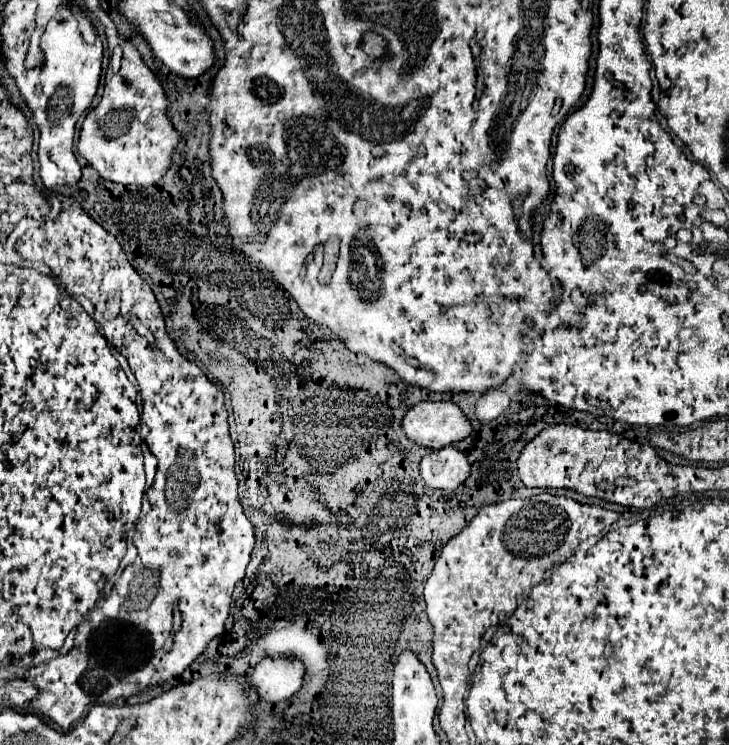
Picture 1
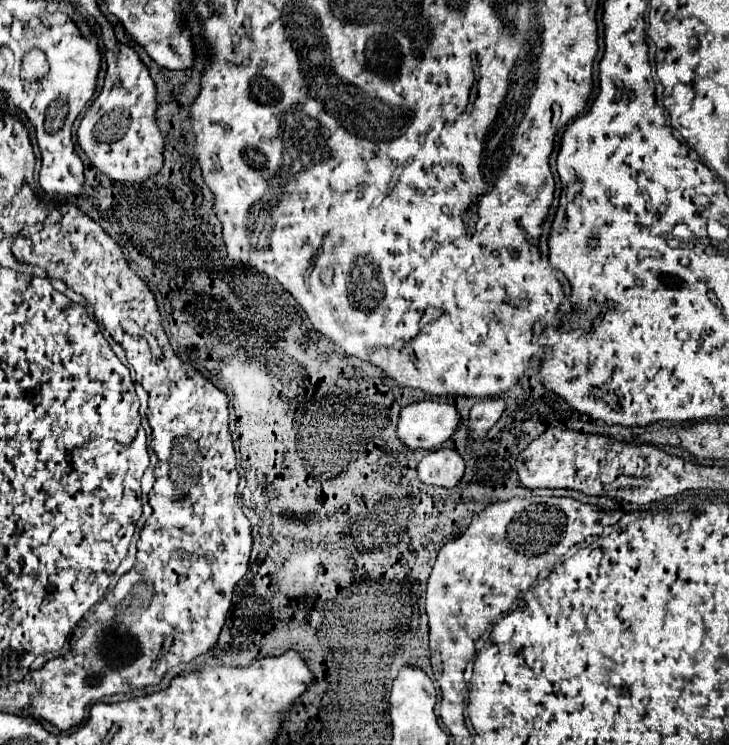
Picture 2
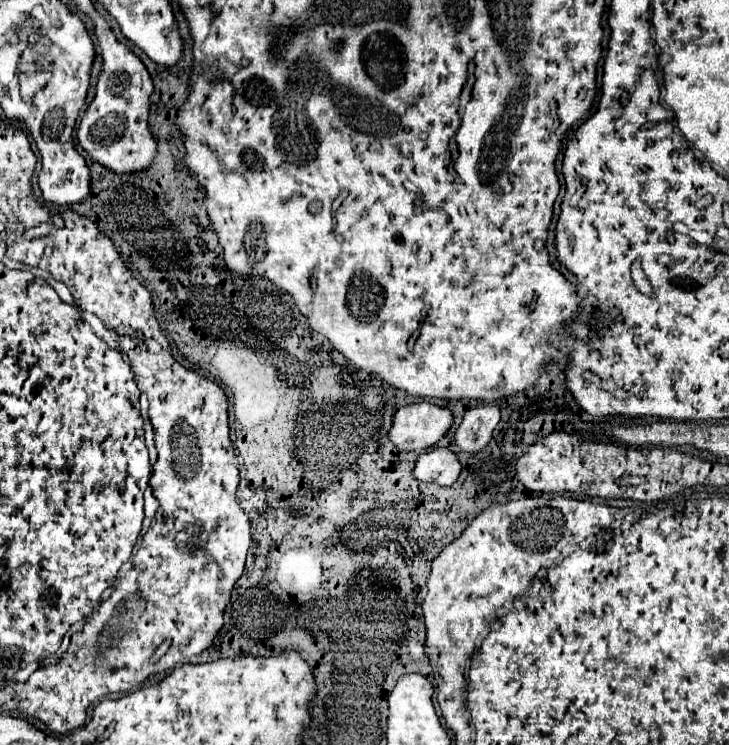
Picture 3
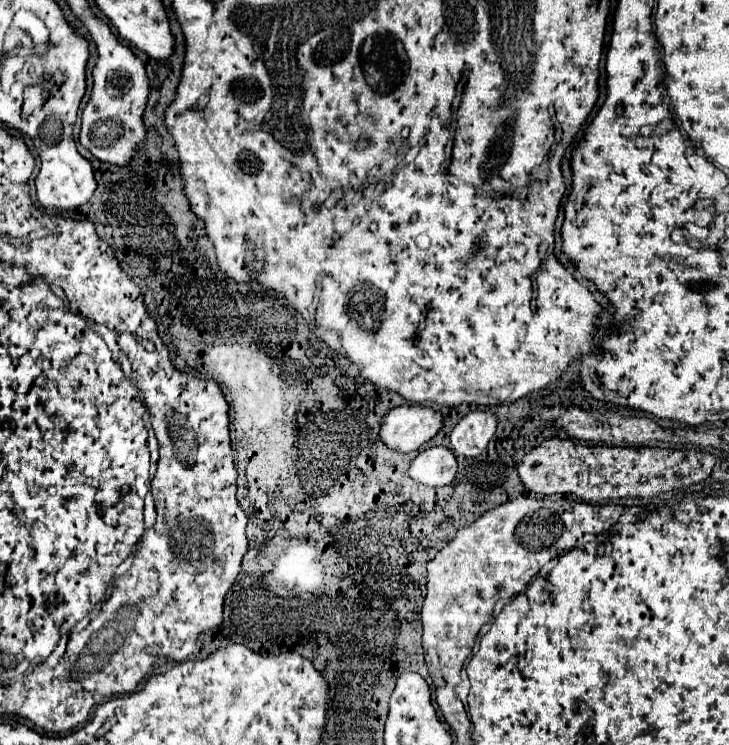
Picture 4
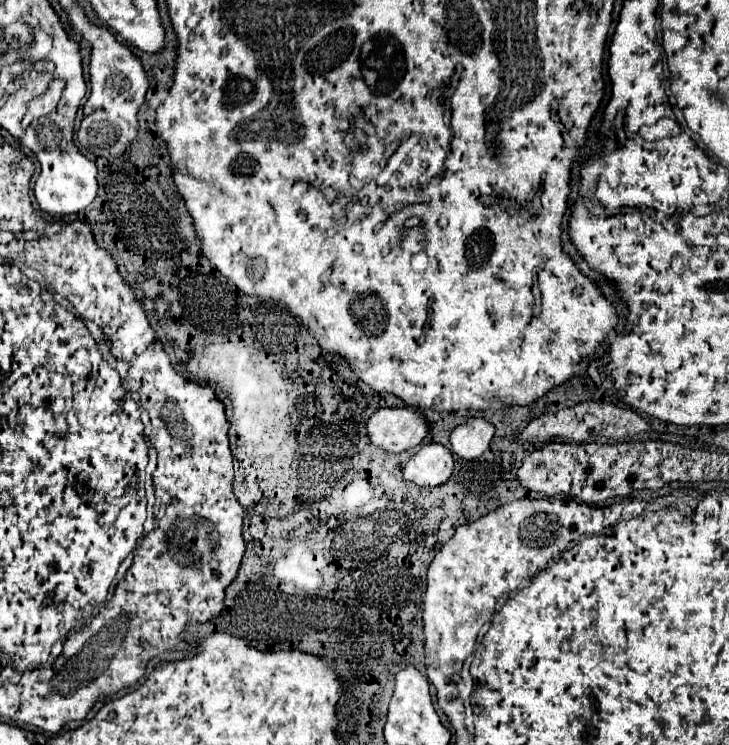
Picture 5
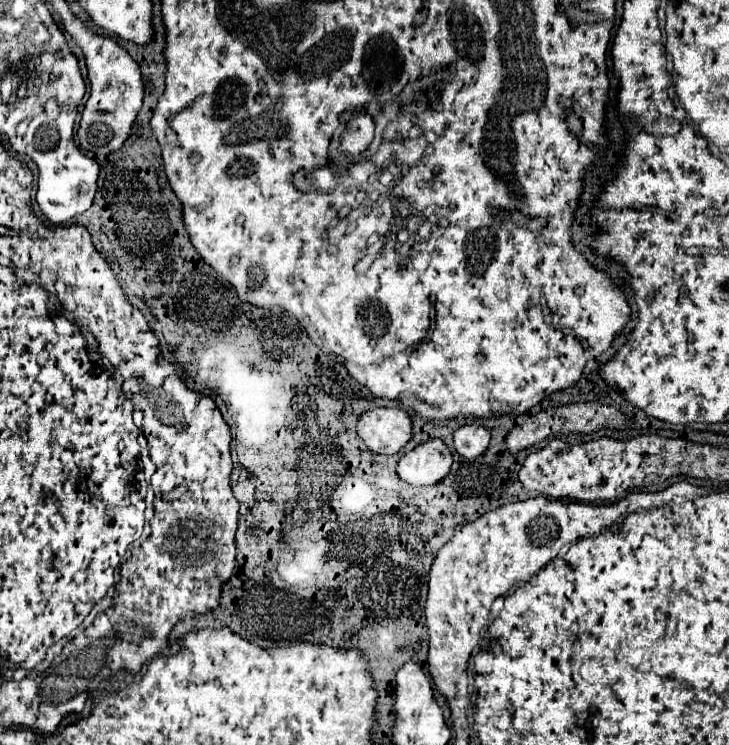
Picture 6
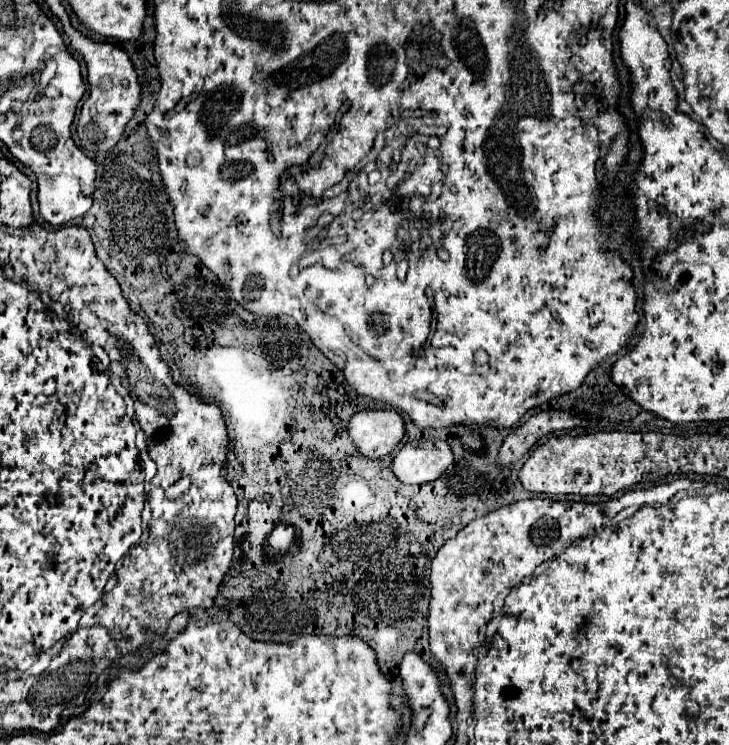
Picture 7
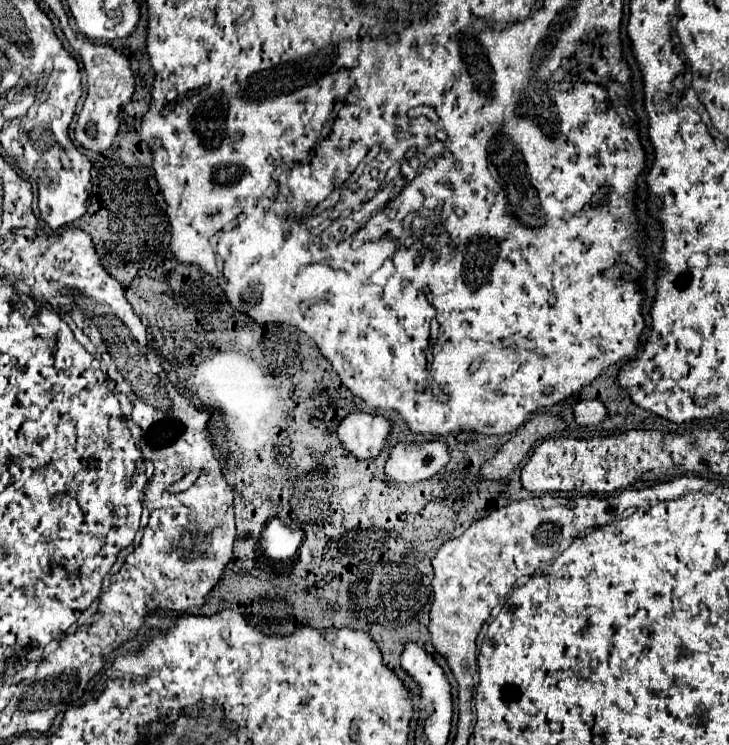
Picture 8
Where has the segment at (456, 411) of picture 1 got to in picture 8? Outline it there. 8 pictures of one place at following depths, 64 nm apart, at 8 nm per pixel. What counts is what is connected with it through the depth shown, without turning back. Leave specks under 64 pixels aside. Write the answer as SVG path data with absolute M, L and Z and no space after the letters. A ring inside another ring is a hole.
M354 412L338 428L338 438L356 458L374 458L388 444L392 420L388 416Z

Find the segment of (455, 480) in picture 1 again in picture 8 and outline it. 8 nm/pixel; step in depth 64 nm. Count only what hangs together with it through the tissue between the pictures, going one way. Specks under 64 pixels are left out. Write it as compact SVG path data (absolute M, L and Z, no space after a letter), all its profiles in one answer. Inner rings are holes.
M444 440L400 442L386 462L386 476L398 484L414 484L432 478L450 462Z

